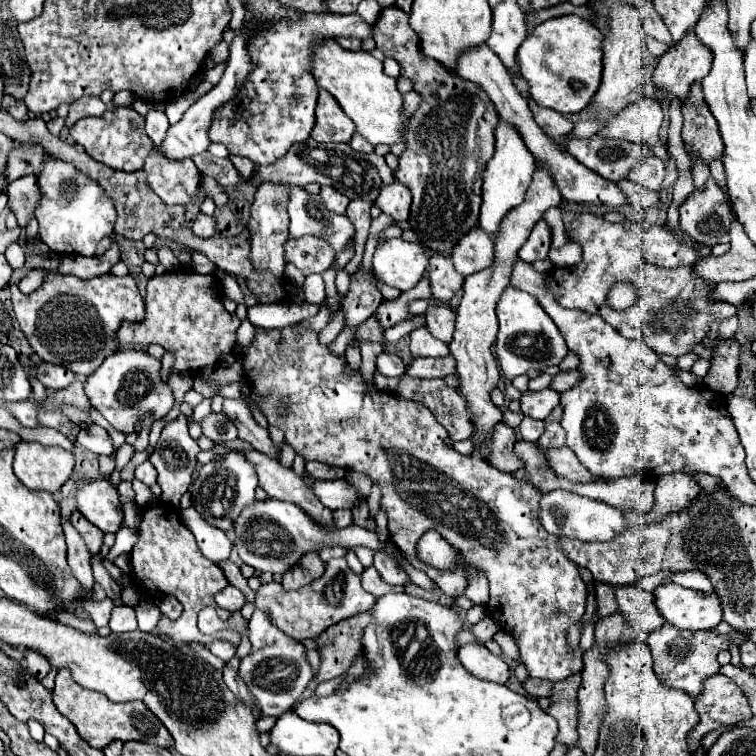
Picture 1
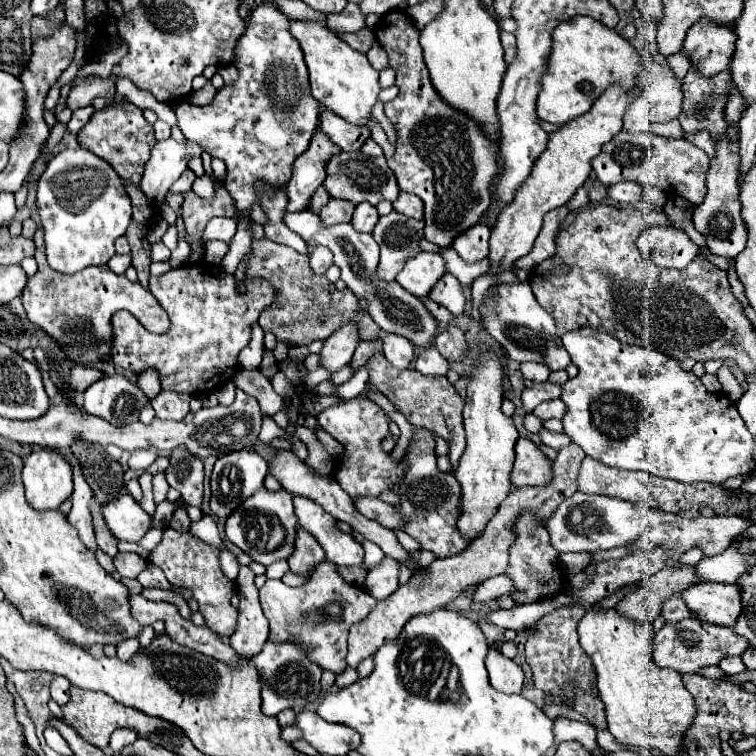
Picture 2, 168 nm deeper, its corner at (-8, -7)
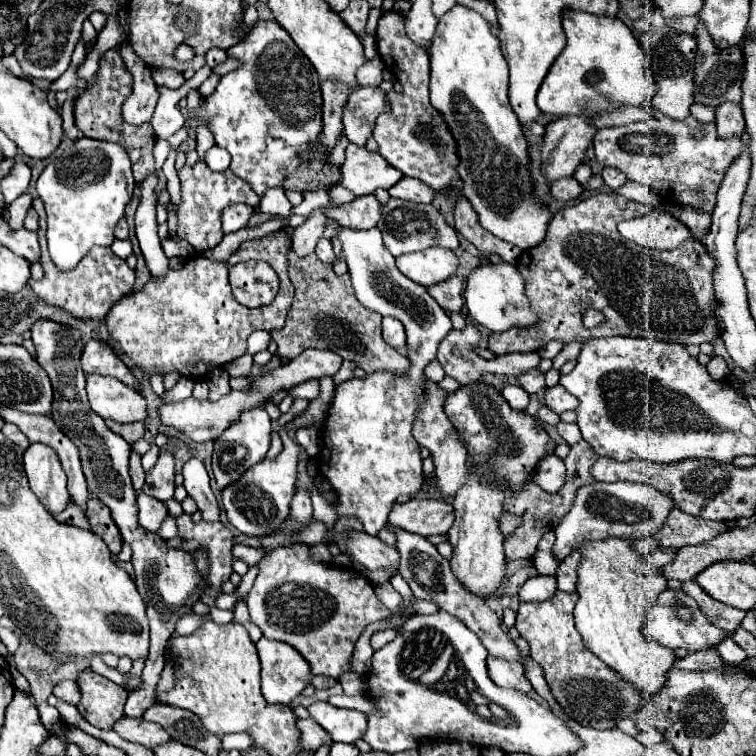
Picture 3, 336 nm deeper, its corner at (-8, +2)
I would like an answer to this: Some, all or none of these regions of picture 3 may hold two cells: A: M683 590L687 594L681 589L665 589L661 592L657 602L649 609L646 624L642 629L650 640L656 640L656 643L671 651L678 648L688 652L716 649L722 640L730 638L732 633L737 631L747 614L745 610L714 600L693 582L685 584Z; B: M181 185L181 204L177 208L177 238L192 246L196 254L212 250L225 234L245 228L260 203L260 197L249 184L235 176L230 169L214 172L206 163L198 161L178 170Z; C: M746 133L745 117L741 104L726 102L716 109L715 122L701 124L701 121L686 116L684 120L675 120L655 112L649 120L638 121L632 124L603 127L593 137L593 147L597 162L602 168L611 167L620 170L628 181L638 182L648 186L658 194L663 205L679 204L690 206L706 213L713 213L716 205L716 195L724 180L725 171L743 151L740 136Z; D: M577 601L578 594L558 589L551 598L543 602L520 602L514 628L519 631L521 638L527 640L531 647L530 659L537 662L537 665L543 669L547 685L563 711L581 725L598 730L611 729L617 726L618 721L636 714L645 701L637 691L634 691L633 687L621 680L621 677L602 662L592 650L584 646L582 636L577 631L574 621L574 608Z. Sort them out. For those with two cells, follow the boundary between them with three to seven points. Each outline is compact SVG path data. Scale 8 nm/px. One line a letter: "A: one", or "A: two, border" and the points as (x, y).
A: two, border (686, 595), (689, 595), (694, 600), (709, 620), (731, 633)
B: two, border (254, 210), (247, 203), (227, 205), (219, 216), (221, 228), (225, 233)
C: two, border (714, 122), (716, 132), (722, 138), (732, 135), (739, 137)
D: one

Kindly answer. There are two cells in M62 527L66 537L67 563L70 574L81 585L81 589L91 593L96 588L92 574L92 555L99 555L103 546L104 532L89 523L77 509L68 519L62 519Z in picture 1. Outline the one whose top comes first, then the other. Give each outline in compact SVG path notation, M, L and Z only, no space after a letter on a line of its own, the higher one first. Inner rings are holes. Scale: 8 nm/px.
M77 509L74 510L69 519L73 529L77 530L77 533L83 538L89 552L92 555L99 555L104 542L104 532L101 529L97 529L97 526L94 526L94 524L89 523L89 520L82 517Z
M62 519L62 527L66 537L67 563L69 565L70 574L81 585L81 589L91 593L96 588L96 582L92 574L91 557L87 545L83 538L73 529L70 519Z

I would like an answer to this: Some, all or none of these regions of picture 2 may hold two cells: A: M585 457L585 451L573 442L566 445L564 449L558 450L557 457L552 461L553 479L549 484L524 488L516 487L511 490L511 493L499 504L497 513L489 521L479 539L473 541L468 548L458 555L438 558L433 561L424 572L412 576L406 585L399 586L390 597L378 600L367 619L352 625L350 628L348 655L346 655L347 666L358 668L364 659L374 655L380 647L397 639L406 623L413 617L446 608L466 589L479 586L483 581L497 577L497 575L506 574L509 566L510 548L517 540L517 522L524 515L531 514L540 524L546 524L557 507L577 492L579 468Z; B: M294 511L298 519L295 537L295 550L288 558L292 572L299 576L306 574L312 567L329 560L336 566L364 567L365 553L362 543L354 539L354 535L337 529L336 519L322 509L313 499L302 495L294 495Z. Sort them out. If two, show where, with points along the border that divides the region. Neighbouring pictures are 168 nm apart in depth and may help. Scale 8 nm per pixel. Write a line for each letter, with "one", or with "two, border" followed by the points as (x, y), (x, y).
A: one
B: two, border (298, 525), (302, 526), (316, 540), (323, 550), (326, 559)

